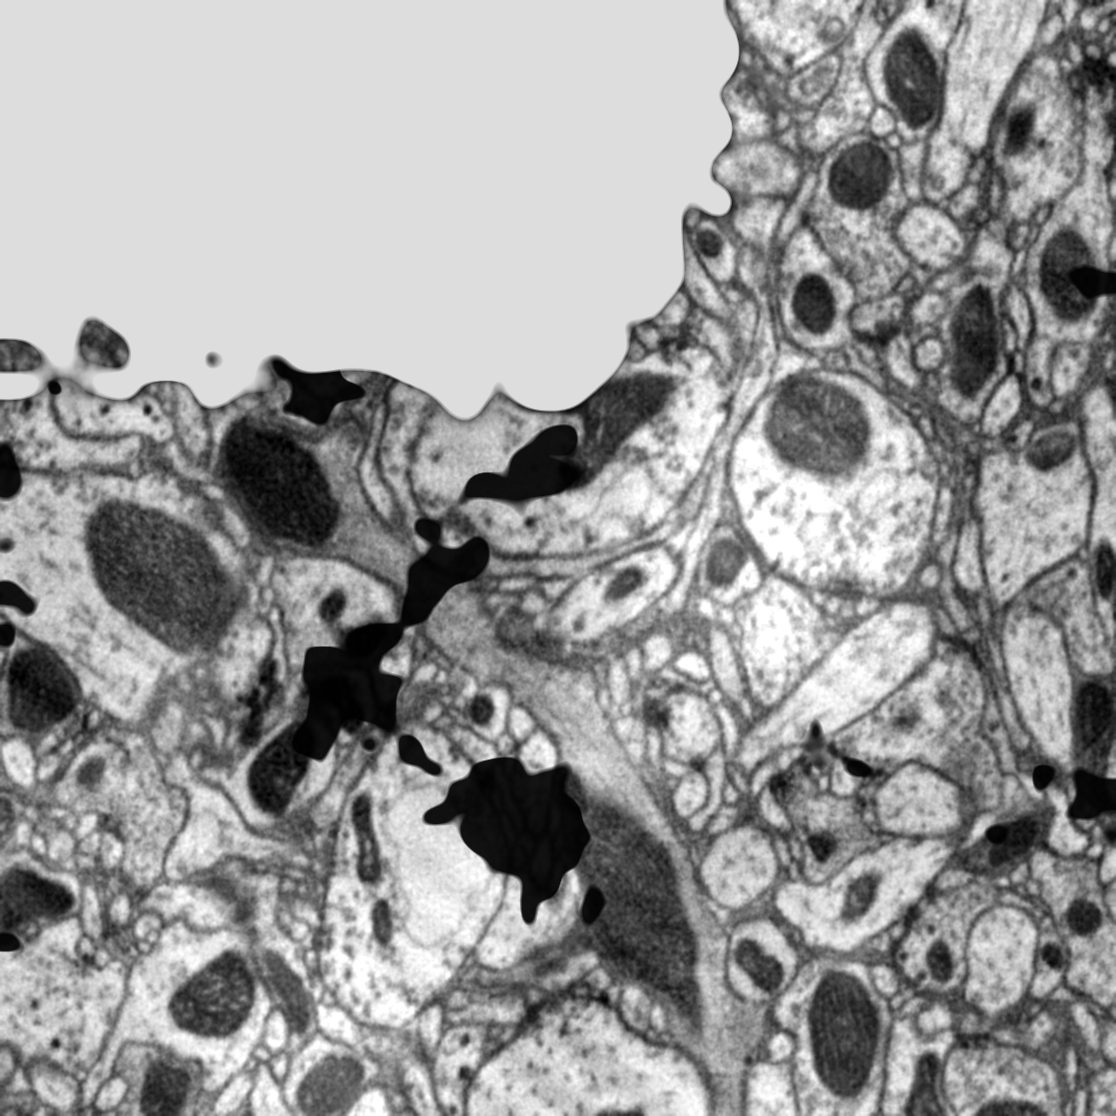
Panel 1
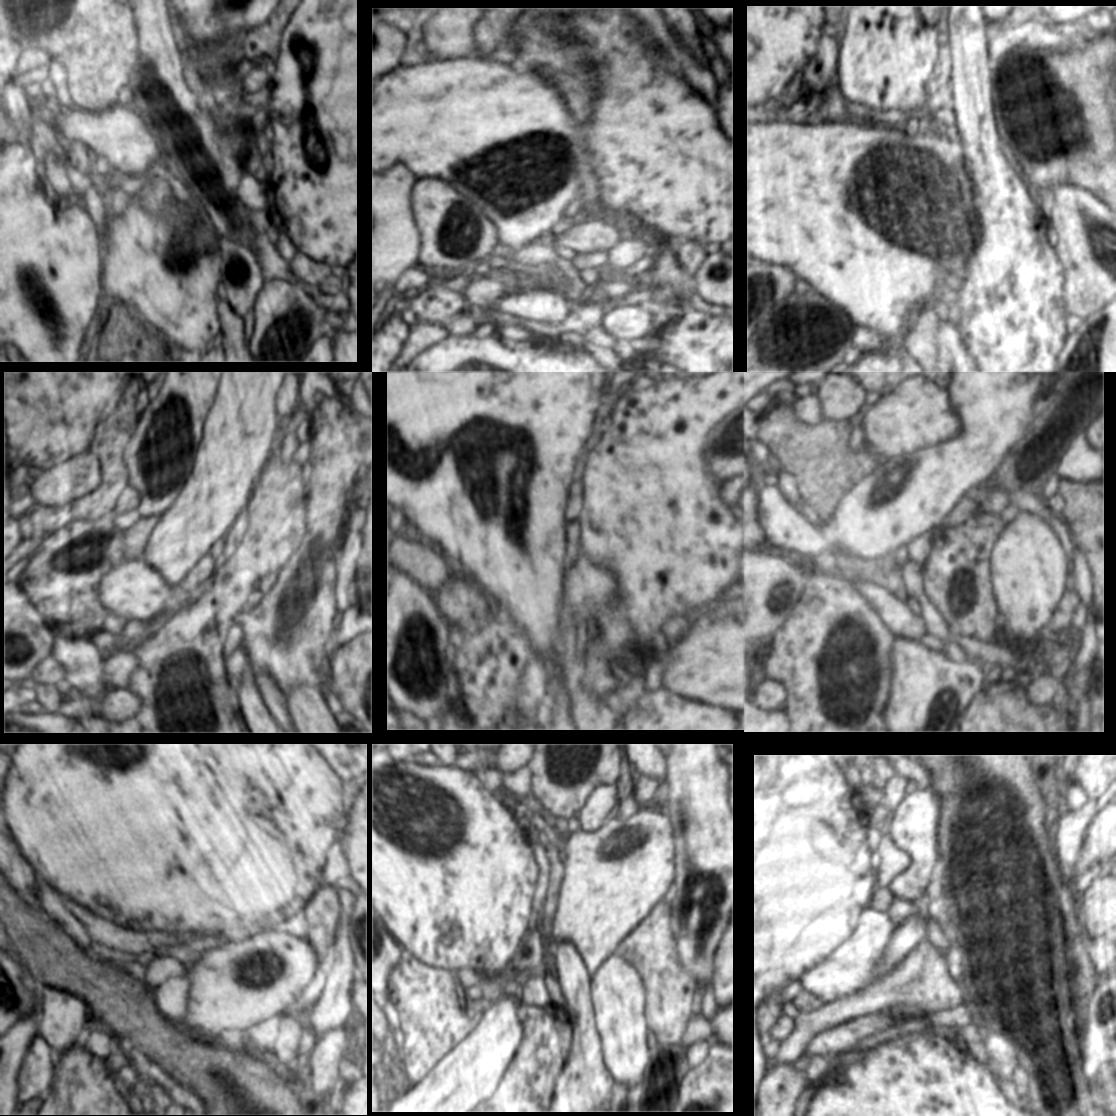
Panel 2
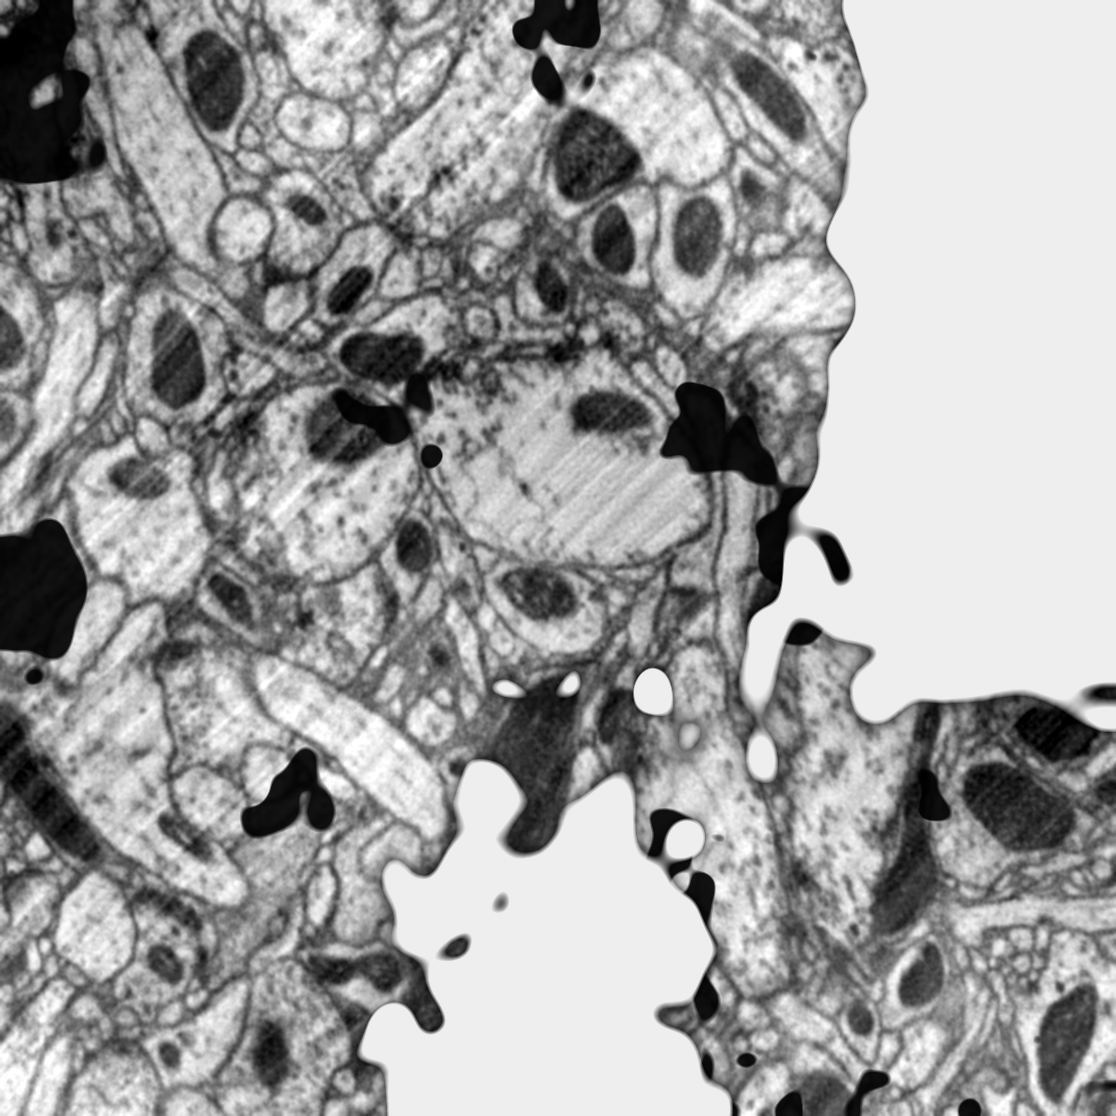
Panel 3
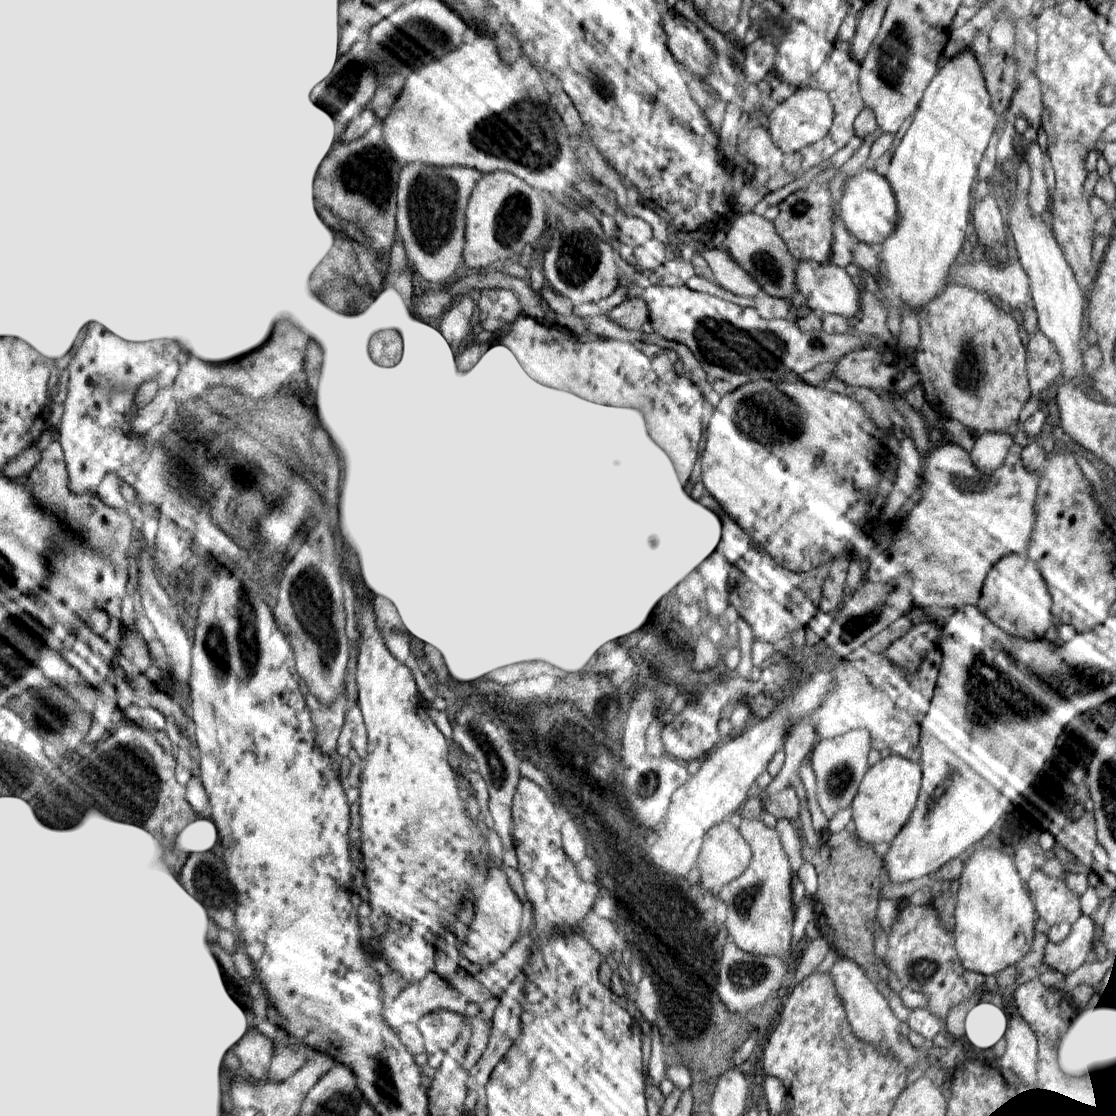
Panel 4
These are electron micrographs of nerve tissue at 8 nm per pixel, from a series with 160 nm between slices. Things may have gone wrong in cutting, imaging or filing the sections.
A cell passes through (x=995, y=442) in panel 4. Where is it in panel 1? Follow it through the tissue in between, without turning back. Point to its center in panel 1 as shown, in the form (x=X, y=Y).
(x=1006, y=401)

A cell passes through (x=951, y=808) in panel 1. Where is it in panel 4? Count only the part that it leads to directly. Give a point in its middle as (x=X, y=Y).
(x=887, y=794)

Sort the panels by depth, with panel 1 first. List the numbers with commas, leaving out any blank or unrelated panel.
1, 2, 3, 4

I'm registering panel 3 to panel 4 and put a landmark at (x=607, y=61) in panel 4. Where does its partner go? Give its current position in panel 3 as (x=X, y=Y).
(x=521, y=71)

